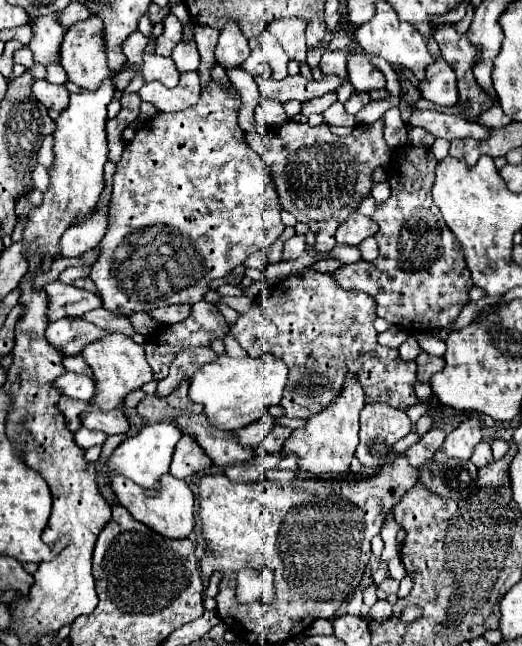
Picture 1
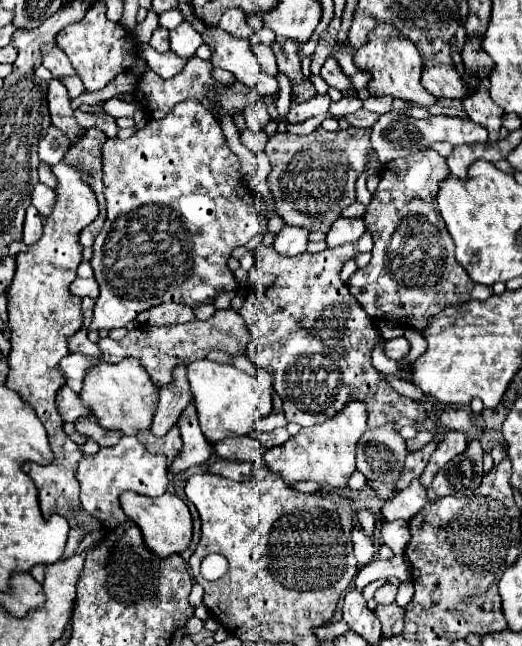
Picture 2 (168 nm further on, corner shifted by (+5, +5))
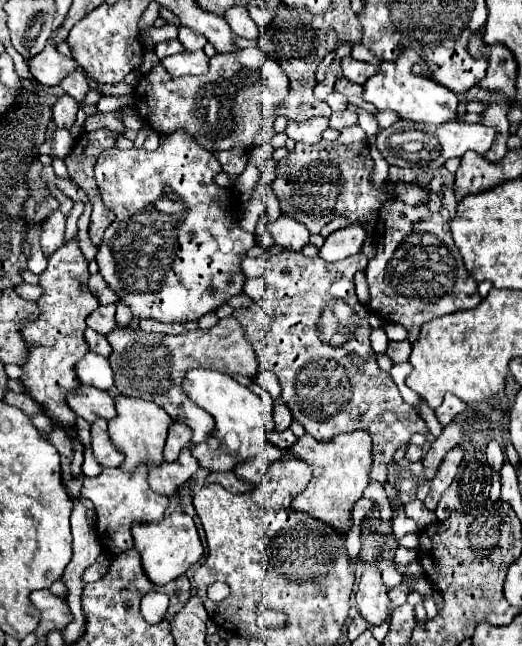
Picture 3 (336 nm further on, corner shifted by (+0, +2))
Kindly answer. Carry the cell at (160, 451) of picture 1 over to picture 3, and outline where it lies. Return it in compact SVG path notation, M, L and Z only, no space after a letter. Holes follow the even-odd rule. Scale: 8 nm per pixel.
M140 465L140 469L136 469L134 473L124 473L118 467L106 467L106 469L102 469L102 473L98 477L84 479L82 495L94 503L96 535L98 535L102 547L112 555L120 555L120 553L132 549L134 541L132 541L130 529L136 523L158 523L164 517L164 511L170 503L168 497L160 497L156 491L150 489L148 469L144 469L144 467L146 465Z

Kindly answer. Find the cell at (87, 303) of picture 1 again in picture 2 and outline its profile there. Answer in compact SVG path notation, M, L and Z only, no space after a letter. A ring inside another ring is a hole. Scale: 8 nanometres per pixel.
M75 278L75 280L71 282L71 286L69 286L69 292L75 294L75 296L79 296L79 298L83 298L83 296L97 298L97 294L99 294L99 286L97 286L95 278L87 278L87 280L83 280L83 278Z

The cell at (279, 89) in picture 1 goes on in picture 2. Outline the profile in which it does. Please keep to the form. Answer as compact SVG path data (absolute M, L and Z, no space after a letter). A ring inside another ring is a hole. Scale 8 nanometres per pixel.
M215 26L209 28L215 40L215 50L211 52L211 64L225 68L235 74L235 78L245 84L247 88L255 88L259 94L269 96L279 92L279 84L275 78L261 72L255 54L249 48L247 40L237 40L223 30L215 30Z

